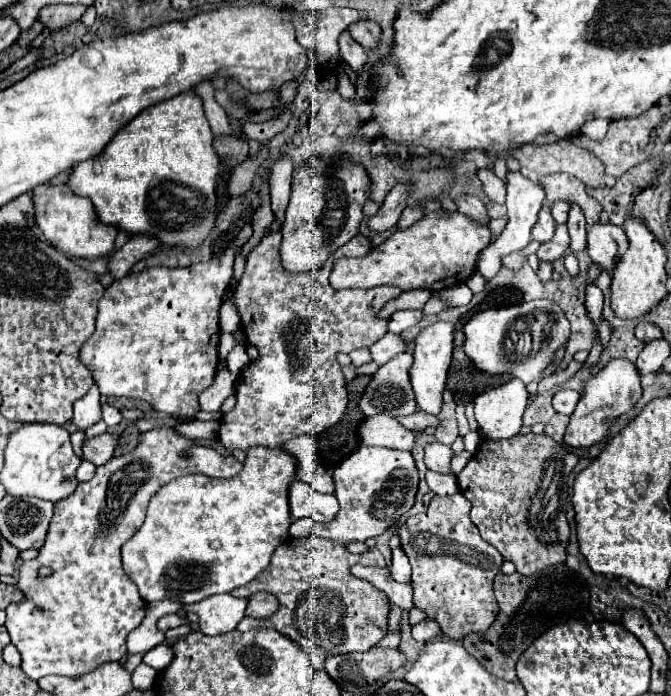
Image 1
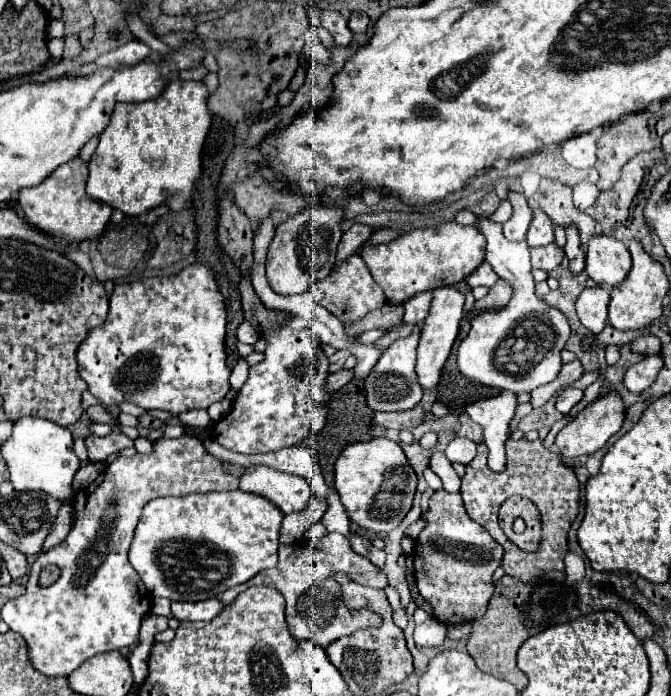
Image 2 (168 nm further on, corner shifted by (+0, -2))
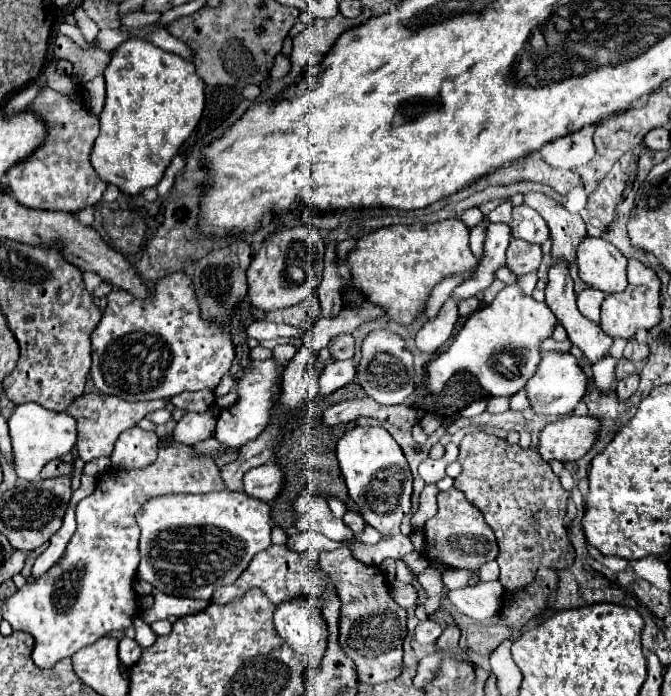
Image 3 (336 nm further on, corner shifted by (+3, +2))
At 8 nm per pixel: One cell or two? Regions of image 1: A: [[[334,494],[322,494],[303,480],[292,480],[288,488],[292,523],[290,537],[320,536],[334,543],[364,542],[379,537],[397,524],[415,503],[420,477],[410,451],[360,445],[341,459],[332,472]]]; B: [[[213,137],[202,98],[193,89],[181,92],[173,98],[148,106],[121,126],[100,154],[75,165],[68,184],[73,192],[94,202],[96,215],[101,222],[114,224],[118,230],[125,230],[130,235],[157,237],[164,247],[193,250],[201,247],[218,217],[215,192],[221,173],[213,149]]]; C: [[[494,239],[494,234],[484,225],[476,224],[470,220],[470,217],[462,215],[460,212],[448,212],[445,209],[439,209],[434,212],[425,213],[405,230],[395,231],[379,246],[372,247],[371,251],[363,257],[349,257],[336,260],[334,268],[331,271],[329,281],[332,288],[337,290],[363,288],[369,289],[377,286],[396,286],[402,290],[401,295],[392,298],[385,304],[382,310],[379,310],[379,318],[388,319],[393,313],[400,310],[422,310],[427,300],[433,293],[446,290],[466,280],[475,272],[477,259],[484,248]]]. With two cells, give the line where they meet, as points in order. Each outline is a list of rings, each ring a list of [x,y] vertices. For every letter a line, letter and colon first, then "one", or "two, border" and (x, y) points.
A: two, border (333, 495), (336, 497), (339, 509), (329, 521), (320, 522), (304, 517), (293, 520)
B: one
C: two, border (402, 291), (424, 288), (434, 292)

